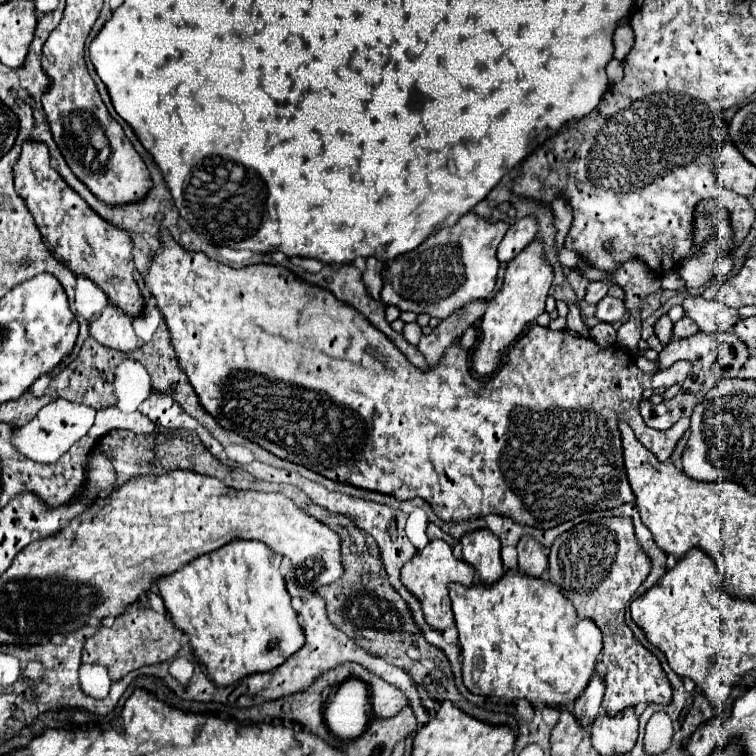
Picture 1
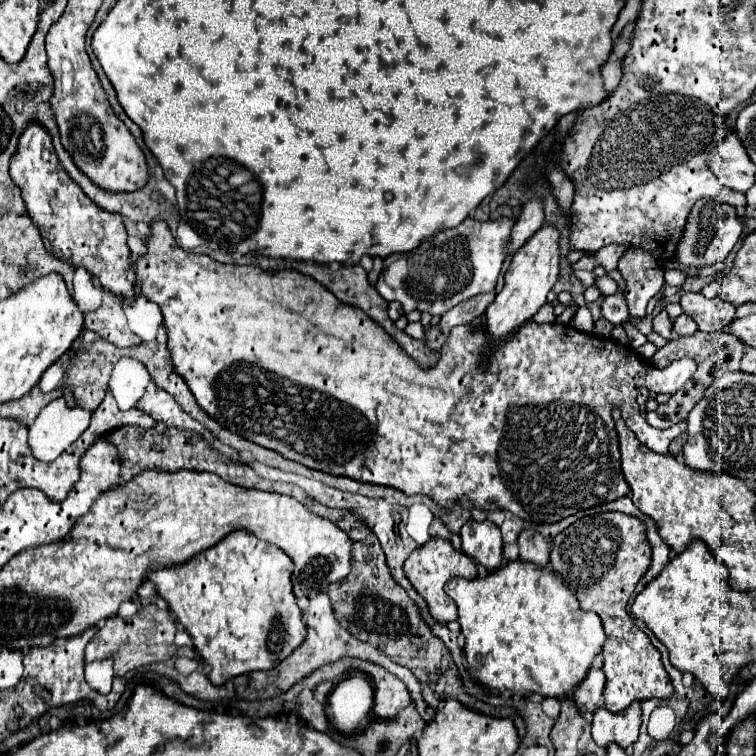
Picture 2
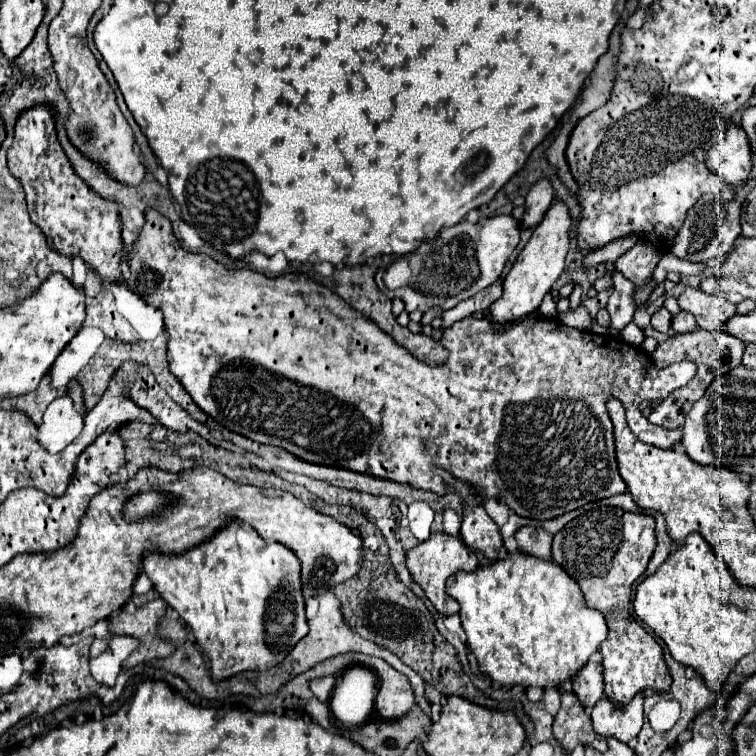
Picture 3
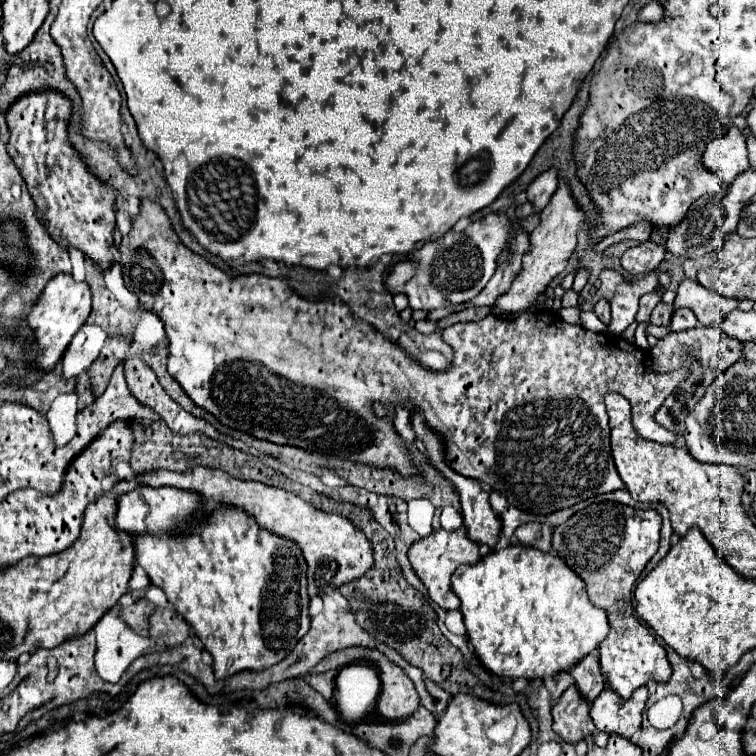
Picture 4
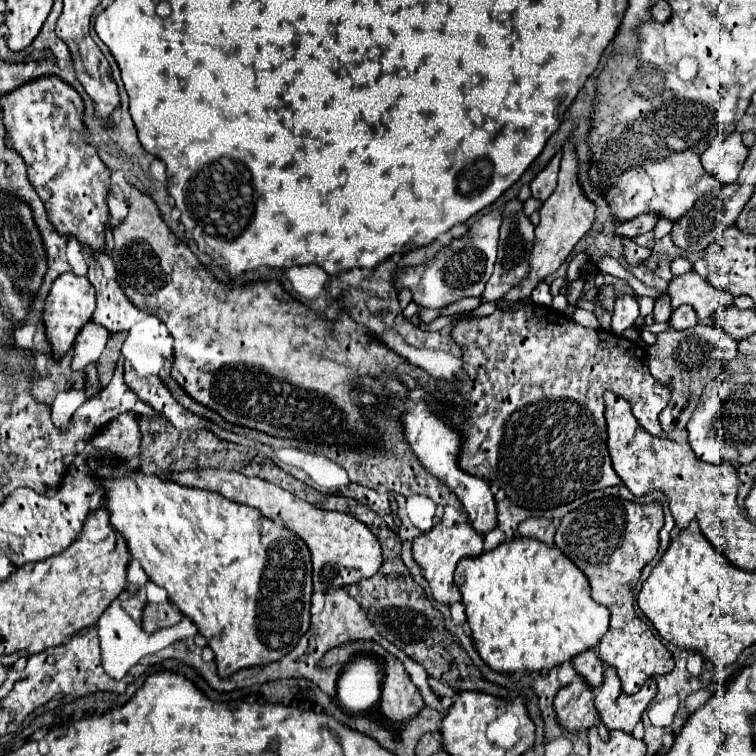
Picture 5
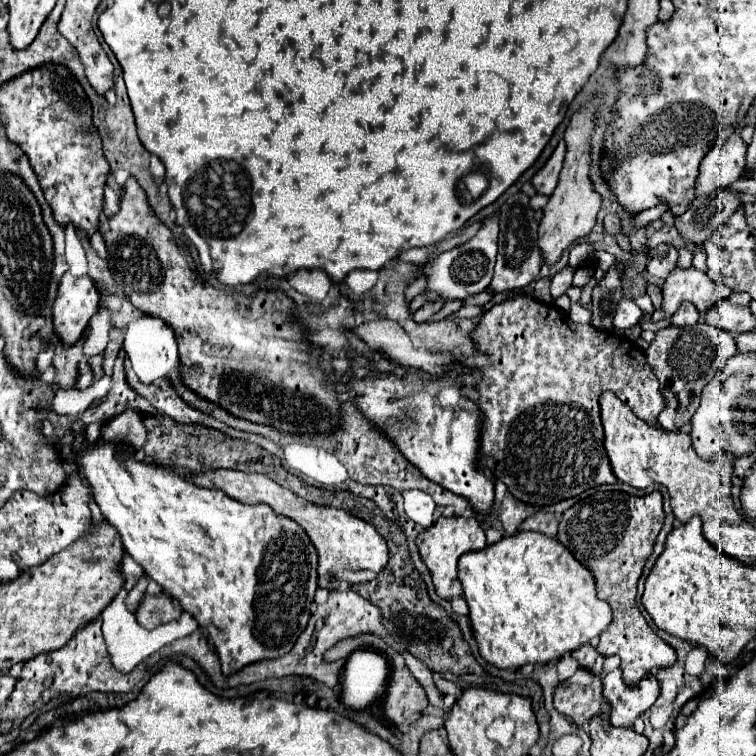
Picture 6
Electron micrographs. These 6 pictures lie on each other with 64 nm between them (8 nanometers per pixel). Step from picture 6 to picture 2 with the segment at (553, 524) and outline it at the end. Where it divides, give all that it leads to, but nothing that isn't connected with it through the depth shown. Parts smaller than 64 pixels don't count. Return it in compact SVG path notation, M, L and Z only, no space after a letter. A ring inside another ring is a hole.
M522 530L518 536L520 558L546 566L550 562L550 542L536 530Z

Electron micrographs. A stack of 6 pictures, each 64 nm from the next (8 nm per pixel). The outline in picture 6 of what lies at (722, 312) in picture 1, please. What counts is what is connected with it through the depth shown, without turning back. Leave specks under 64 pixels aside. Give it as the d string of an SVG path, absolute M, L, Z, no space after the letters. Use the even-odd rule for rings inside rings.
M674 266L674 270L668 274L664 286L664 302L662 308L654 312L654 322L660 318L670 318L676 308L680 306L680 302L692 302L700 314L704 314L712 304L716 304L716 300L724 300L730 296L730 288L714 282L712 278L706 276L706 272L690 266L690 268L680 268Z

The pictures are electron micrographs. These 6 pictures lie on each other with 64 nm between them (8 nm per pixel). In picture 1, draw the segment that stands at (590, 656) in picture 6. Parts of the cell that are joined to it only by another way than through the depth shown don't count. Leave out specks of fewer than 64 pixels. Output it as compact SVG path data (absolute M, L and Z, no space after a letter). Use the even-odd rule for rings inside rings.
M594 674L588 682L588 688L576 698L574 702L574 716L580 720L582 726L588 726L594 722L600 710L600 702L604 696L604 678L600 674Z

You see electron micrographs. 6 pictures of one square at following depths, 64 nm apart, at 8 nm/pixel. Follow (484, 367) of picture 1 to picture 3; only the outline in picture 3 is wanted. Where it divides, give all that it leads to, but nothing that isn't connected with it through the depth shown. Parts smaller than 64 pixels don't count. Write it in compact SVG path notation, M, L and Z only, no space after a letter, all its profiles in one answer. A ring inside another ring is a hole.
M554 200L554 204L544 214L542 222L534 228L528 244L518 254L512 270L508 272L508 276L504 280L502 296L490 306L490 316L494 322L504 324L504 322L520 320L540 306L544 294L552 288L552 284L564 272L564 260L570 250L570 234L568 232L572 228L572 224L574 224L574 218L570 216L568 206L562 200Z

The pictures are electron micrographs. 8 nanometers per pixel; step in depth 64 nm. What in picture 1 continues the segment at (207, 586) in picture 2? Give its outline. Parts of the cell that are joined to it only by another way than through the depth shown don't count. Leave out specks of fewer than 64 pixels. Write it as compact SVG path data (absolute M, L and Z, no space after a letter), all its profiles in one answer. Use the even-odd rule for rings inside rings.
M236 538L156 580L174 626L188 634L196 658L208 668L208 676L216 686L234 684L254 672L270 672L302 648L304 630L298 622L296 610L290 606L286 580L280 572L282 560L280 554L270 556L270 548L264 542Z

